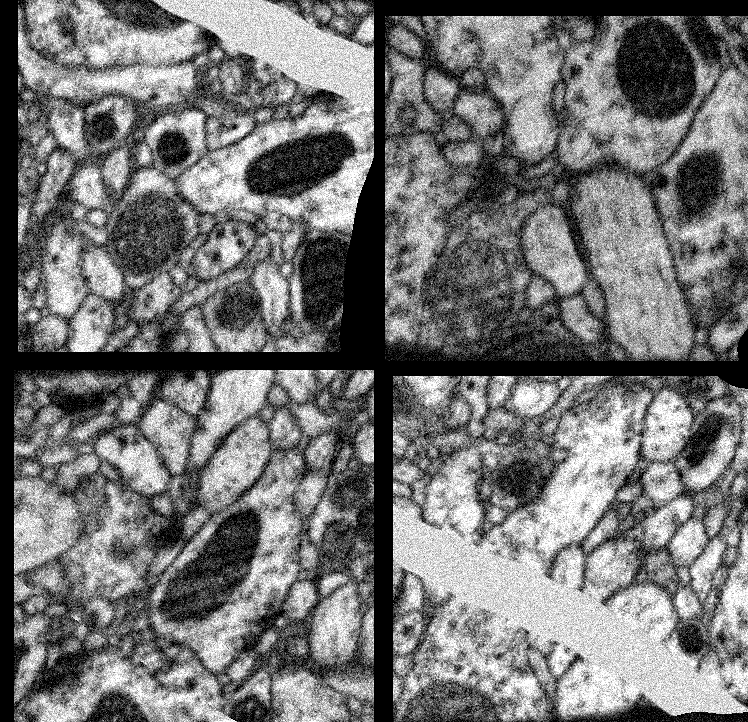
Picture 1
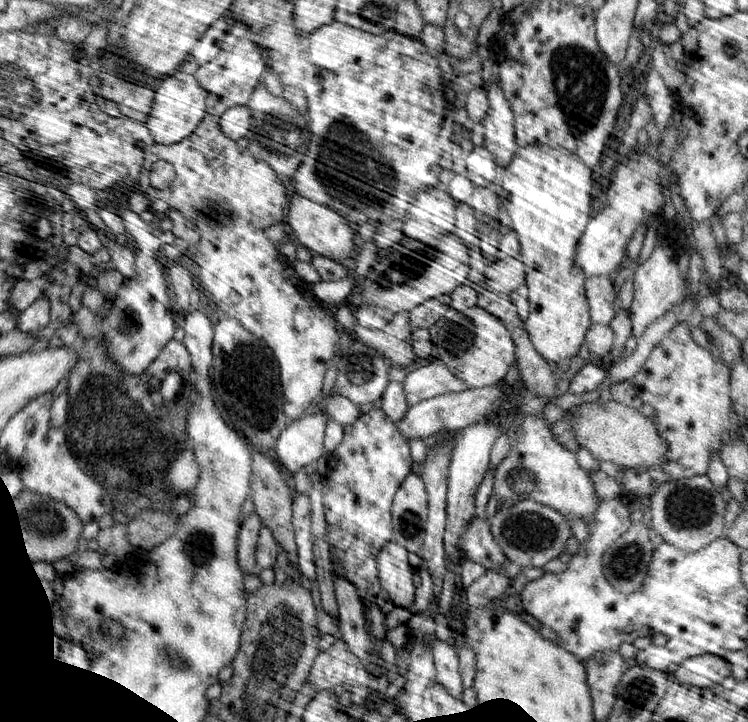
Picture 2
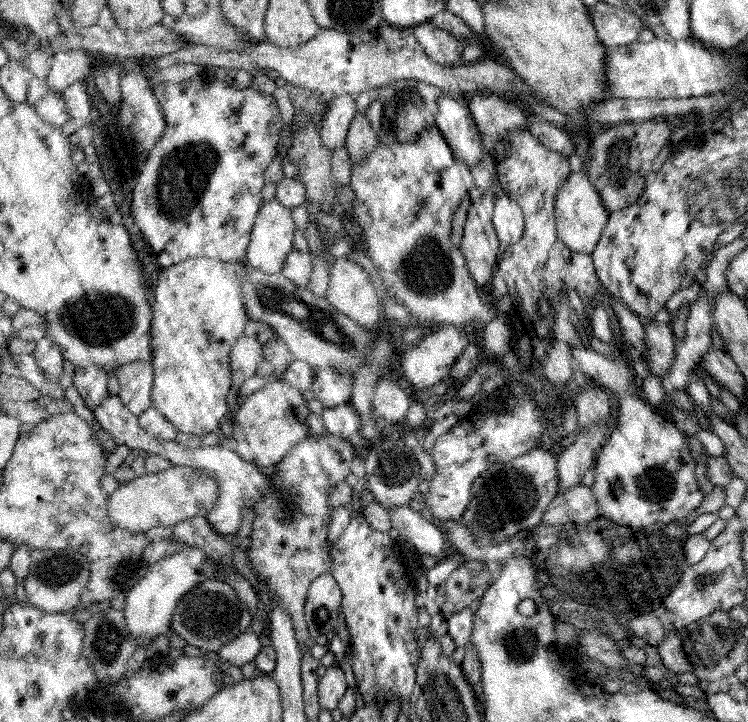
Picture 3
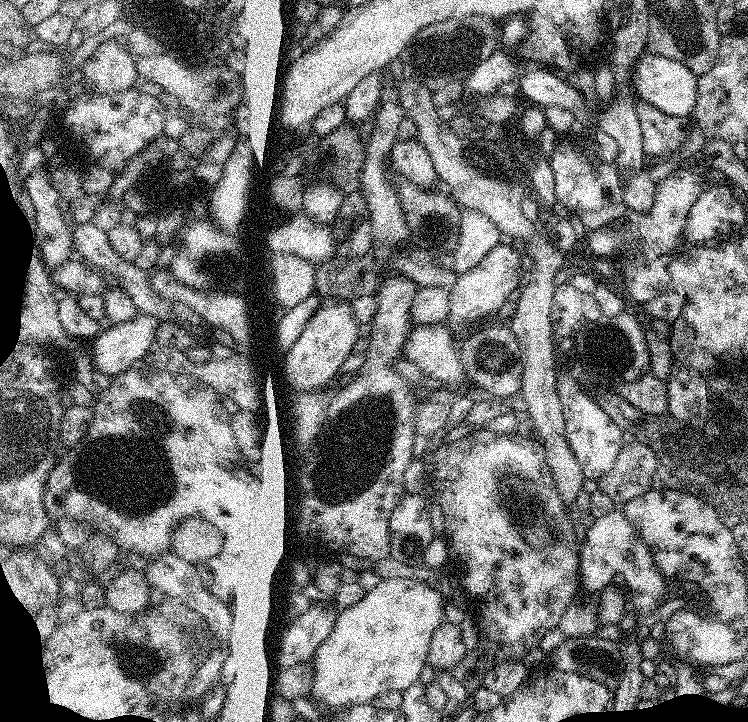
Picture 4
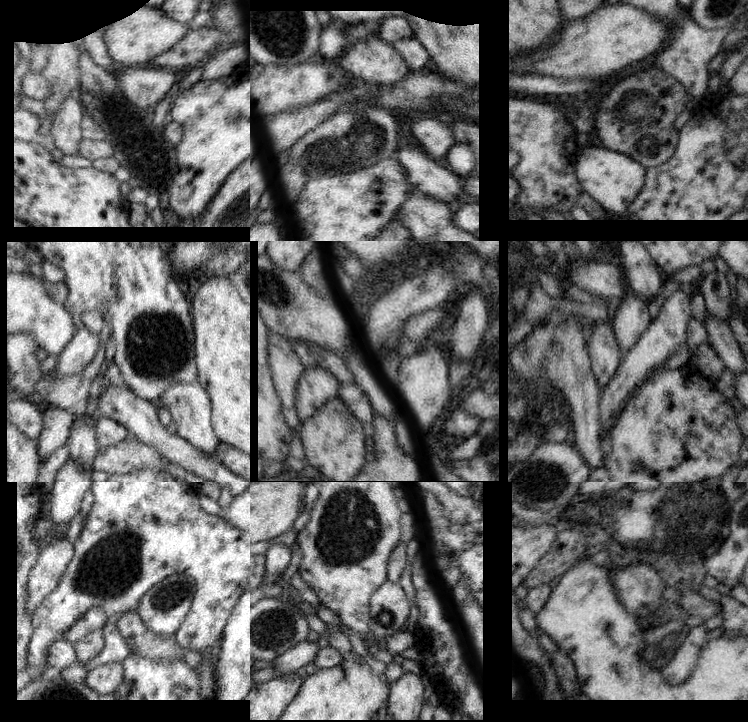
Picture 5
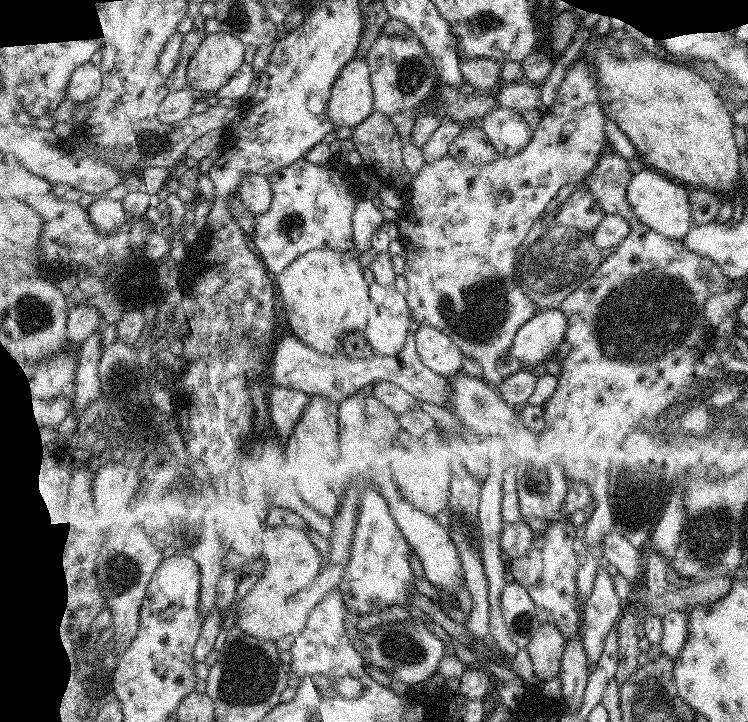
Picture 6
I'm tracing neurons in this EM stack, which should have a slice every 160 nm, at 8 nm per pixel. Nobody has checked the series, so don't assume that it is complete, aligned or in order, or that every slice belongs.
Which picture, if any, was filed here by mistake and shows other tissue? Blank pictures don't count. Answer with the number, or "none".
none

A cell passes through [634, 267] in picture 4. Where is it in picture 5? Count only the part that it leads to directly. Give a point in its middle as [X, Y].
[630, 319]

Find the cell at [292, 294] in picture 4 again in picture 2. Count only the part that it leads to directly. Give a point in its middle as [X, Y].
[506, 276]

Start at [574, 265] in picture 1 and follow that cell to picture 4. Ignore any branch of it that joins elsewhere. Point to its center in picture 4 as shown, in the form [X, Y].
[670, 86]

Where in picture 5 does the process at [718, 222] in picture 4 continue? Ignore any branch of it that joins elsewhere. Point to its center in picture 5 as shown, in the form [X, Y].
[672, 327]

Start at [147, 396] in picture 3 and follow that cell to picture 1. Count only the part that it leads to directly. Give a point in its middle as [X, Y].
[188, 384]

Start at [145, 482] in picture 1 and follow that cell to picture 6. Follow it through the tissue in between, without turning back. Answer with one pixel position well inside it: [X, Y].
[316, 490]

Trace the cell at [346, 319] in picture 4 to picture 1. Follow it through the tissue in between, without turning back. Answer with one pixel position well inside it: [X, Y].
[246, 455]

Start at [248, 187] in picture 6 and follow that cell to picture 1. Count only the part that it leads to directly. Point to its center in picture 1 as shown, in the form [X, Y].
[568, 574]

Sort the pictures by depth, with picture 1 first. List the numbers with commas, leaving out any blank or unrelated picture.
1, 6, 2, 3, 5, 4

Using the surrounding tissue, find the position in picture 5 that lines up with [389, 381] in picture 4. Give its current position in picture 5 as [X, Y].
[372, 492]

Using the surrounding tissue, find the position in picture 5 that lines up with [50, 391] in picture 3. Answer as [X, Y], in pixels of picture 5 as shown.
[123, 424]

